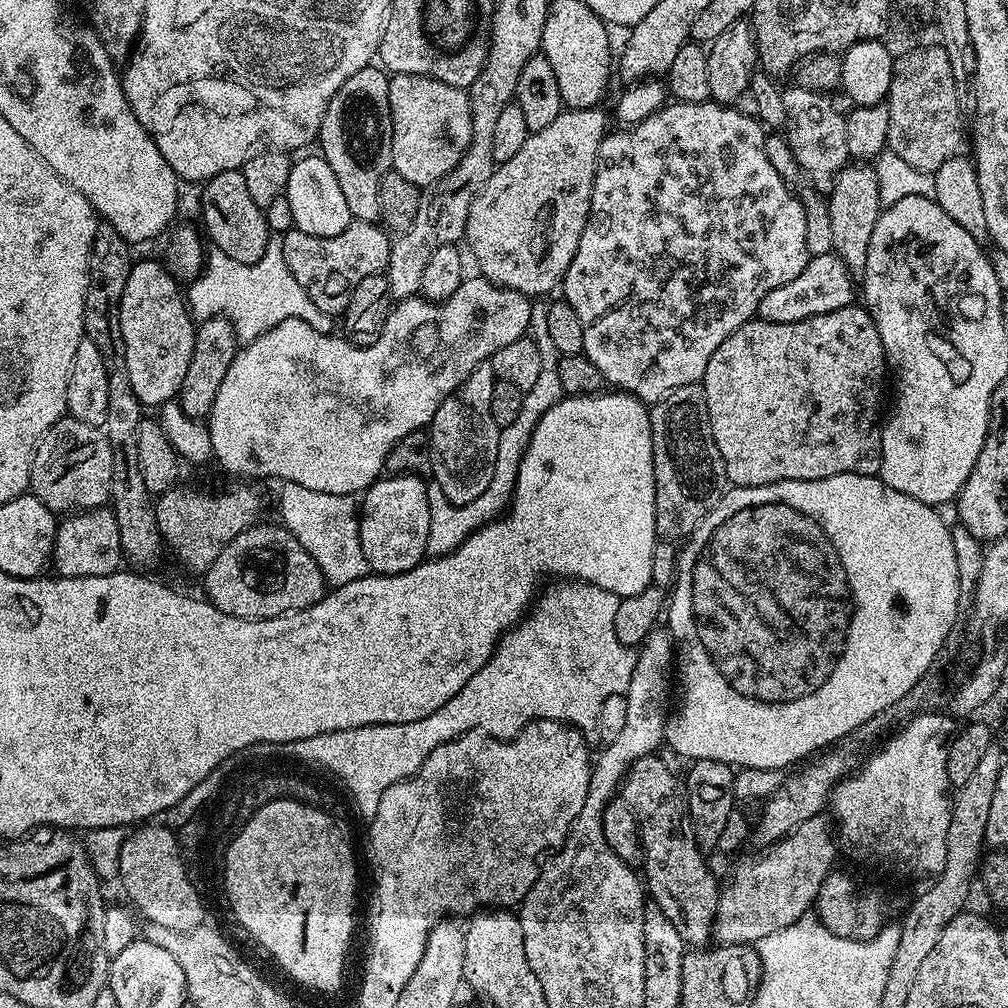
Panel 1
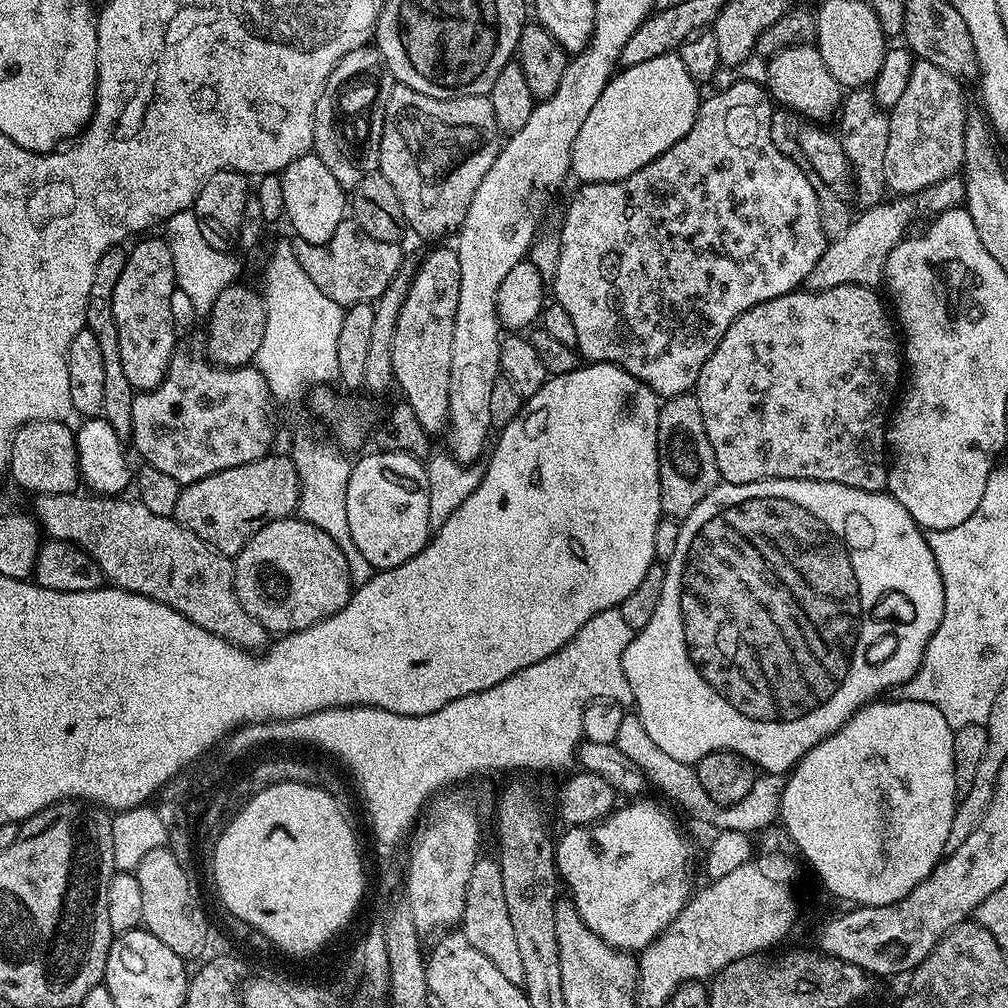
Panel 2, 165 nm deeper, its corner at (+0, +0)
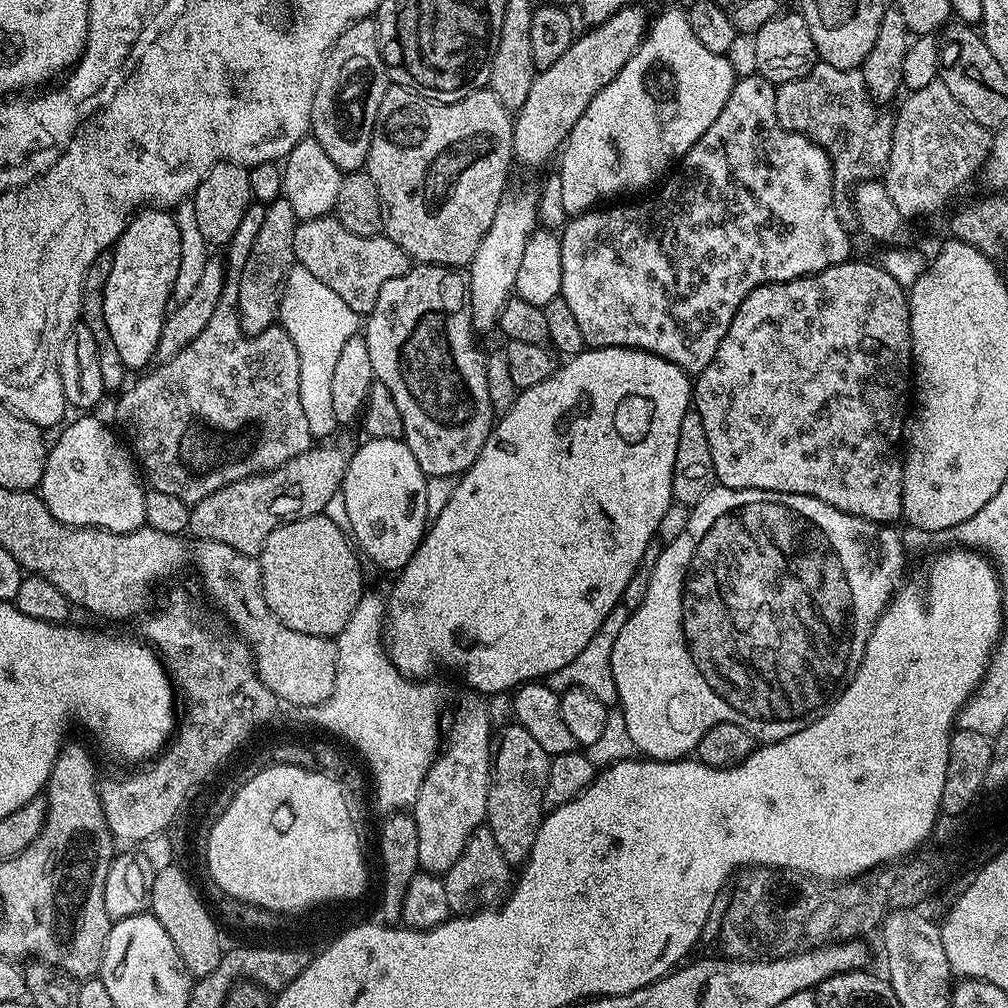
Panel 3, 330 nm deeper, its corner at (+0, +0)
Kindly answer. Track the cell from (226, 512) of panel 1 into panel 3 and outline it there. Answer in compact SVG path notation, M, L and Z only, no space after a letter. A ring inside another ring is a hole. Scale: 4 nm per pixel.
M336 444L329 448L313 446L273 472L259 472L257 476L230 482L191 505L188 532L194 534L196 540L223 542L242 554L259 557L266 538L279 524L288 524L300 516L323 513L326 502L341 491L349 455L349 449L339 448Z

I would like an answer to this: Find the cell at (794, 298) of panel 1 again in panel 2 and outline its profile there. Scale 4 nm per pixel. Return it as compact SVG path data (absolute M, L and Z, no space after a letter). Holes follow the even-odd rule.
M959 175L948 176L942 182L938 182L926 190L915 193L914 199L892 199L896 200L888 198L874 205L873 208L863 209L859 215L852 219L849 228L847 228L839 238L834 238L825 243L822 258L818 258L818 266L814 266L814 270L810 270L806 281L807 287L811 289L811 291L821 292L822 290L830 290L834 286L850 286L851 284L866 286L867 288L876 288L884 279L884 267L886 266L886 258L890 254L890 250L894 250L894 246L898 246L898 242L909 235L908 215L917 208L922 215L928 216L927 218L935 218L943 214L946 210L963 205L964 182Z

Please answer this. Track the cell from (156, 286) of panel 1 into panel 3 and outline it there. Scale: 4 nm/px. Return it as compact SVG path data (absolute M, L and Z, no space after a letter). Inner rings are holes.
M160 206L139 209L125 224L124 233L116 239L111 253L110 278L106 278L104 287L106 326L110 326L110 338L114 338L114 346L122 357L125 369L144 370L156 360L158 338L162 338L164 318L170 308L168 300L173 299L174 282L178 278L178 262L182 262L182 238L178 234L175 215Z

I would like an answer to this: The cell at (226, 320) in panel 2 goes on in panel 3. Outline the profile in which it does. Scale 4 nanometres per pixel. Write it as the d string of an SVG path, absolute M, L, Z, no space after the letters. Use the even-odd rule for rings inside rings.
M279 198L266 204L262 227L258 229L258 238L254 238L254 246L246 258L246 266L240 272L238 282L240 325L248 336L257 336L277 323L286 278L296 264L294 230L297 223L294 206L290 206L288 200Z

